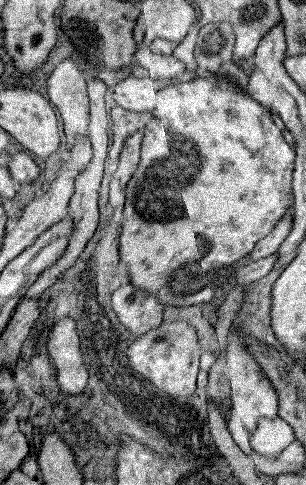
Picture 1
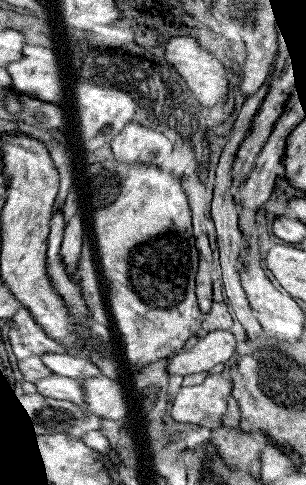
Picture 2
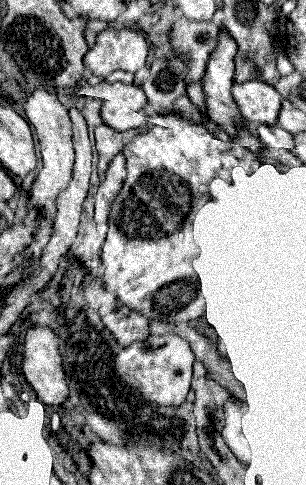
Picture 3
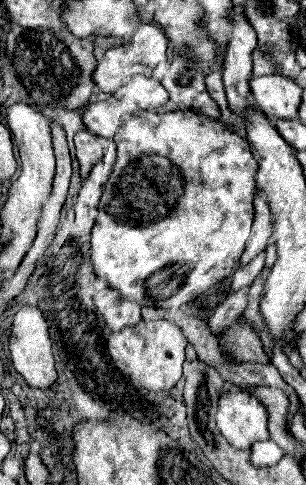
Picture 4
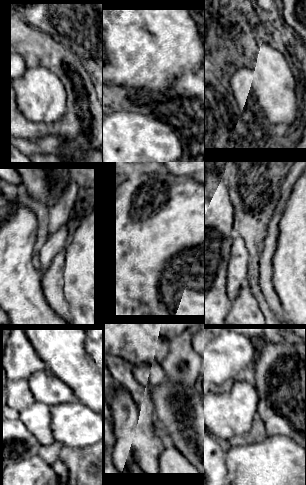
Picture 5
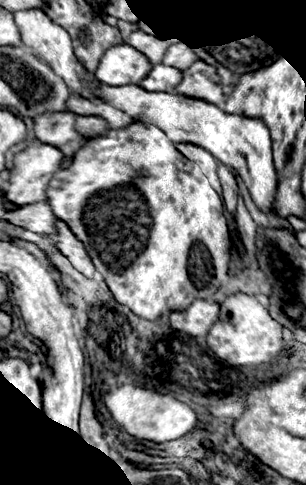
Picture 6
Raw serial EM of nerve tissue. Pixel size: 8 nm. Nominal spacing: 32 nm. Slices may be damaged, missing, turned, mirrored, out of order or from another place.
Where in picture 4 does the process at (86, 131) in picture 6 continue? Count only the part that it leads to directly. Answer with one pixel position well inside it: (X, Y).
(204, 104)

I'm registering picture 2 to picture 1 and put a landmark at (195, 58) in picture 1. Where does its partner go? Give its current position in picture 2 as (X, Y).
(163, 379)

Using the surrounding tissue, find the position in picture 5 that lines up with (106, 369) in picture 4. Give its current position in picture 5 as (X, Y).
(177, 121)

